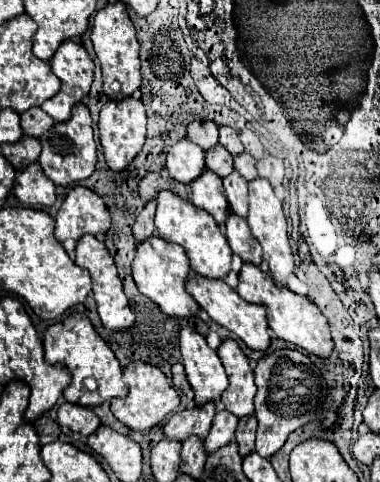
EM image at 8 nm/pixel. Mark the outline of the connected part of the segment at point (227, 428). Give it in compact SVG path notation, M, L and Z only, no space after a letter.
M227 410L217 412L215 420L213 420L213 426L211 426L211 432L205 438L207 452L215 452L221 446L225 446L227 442L231 442L233 434L235 434L235 428L237 428L237 416L235 414L231 414Z

